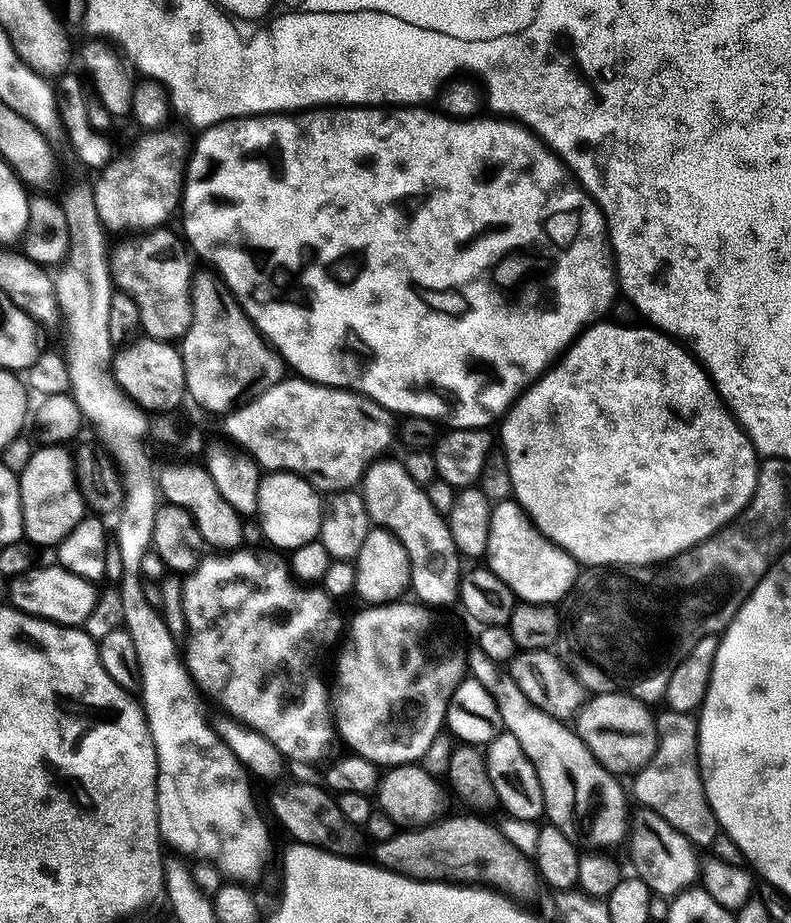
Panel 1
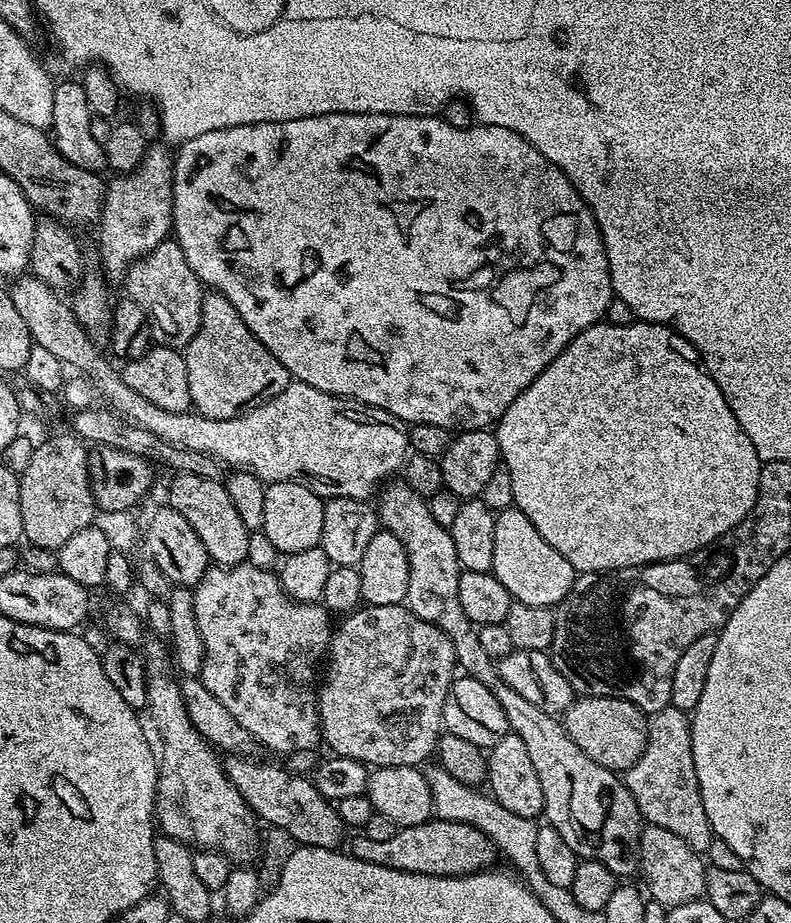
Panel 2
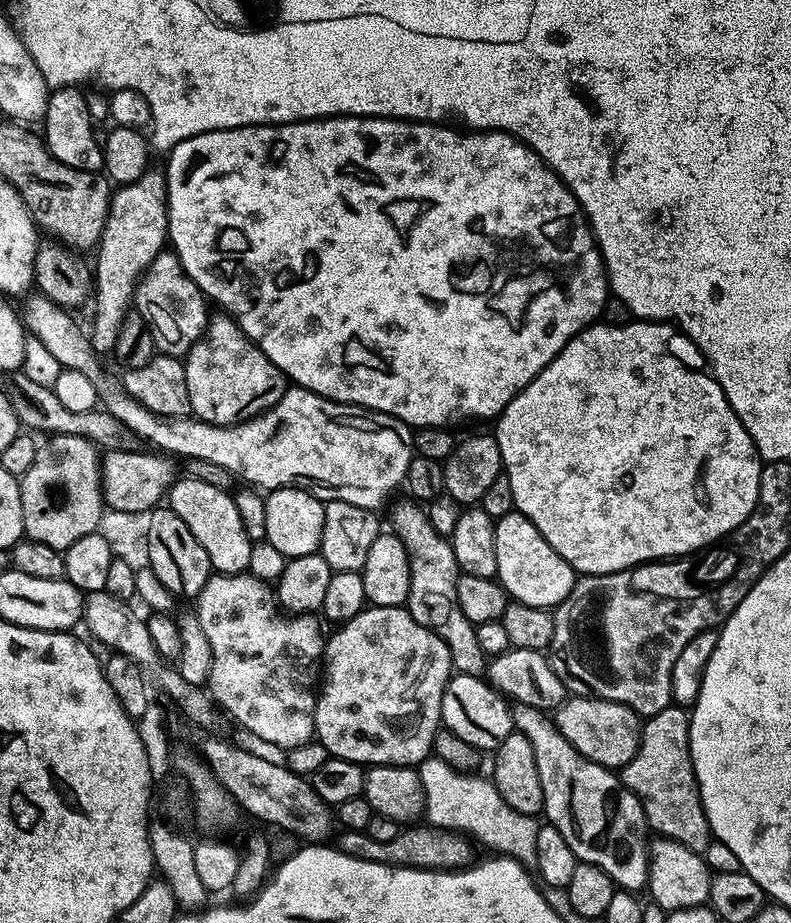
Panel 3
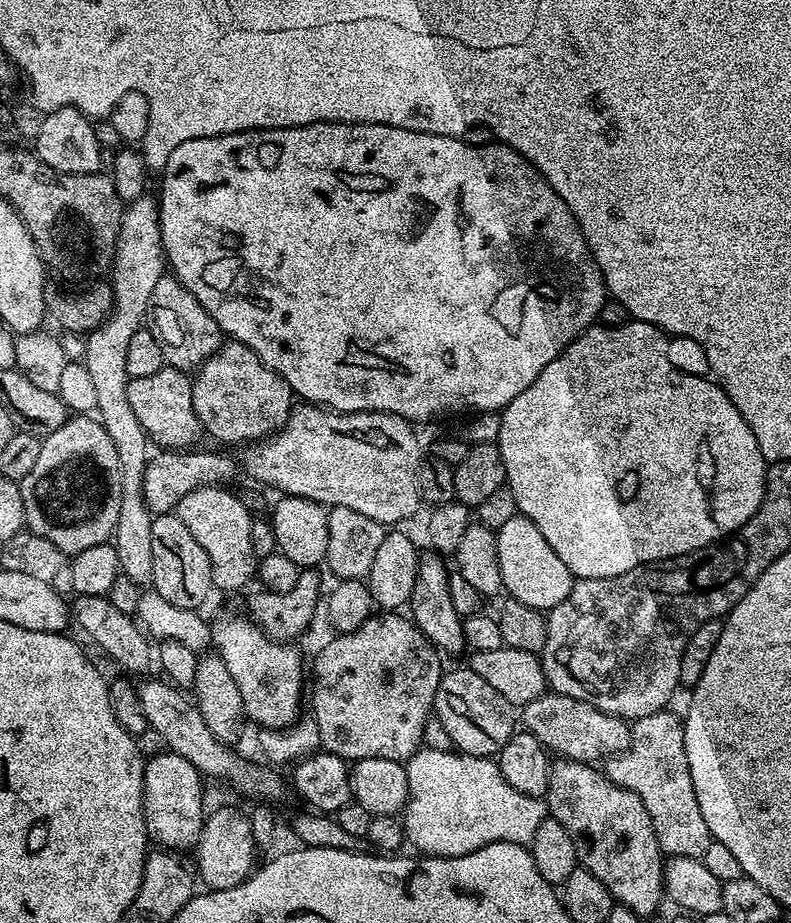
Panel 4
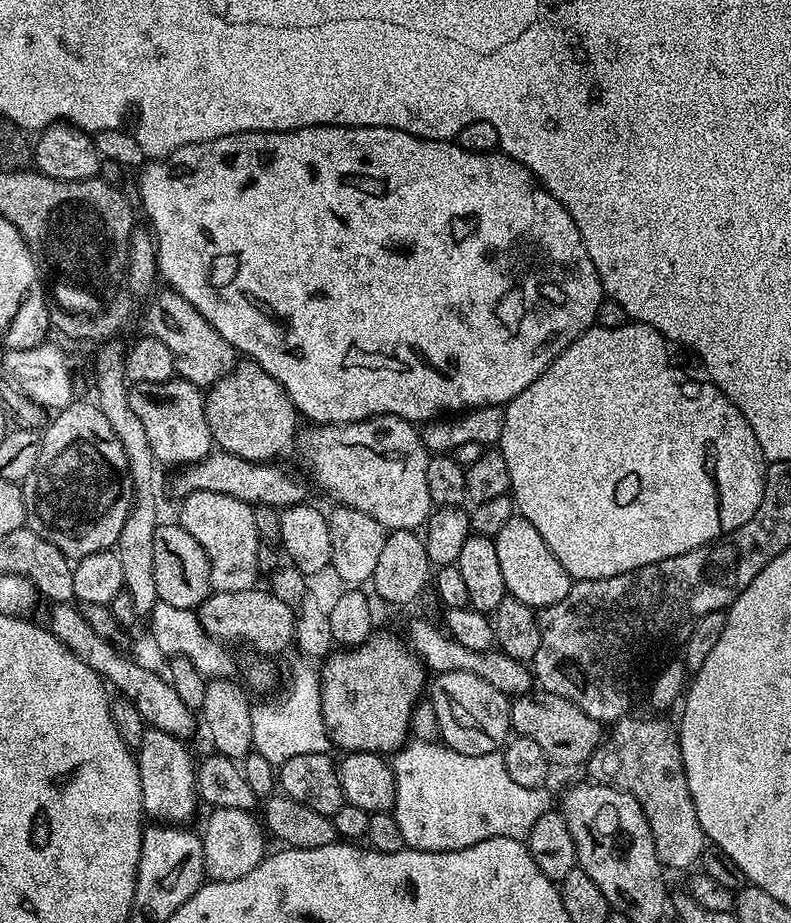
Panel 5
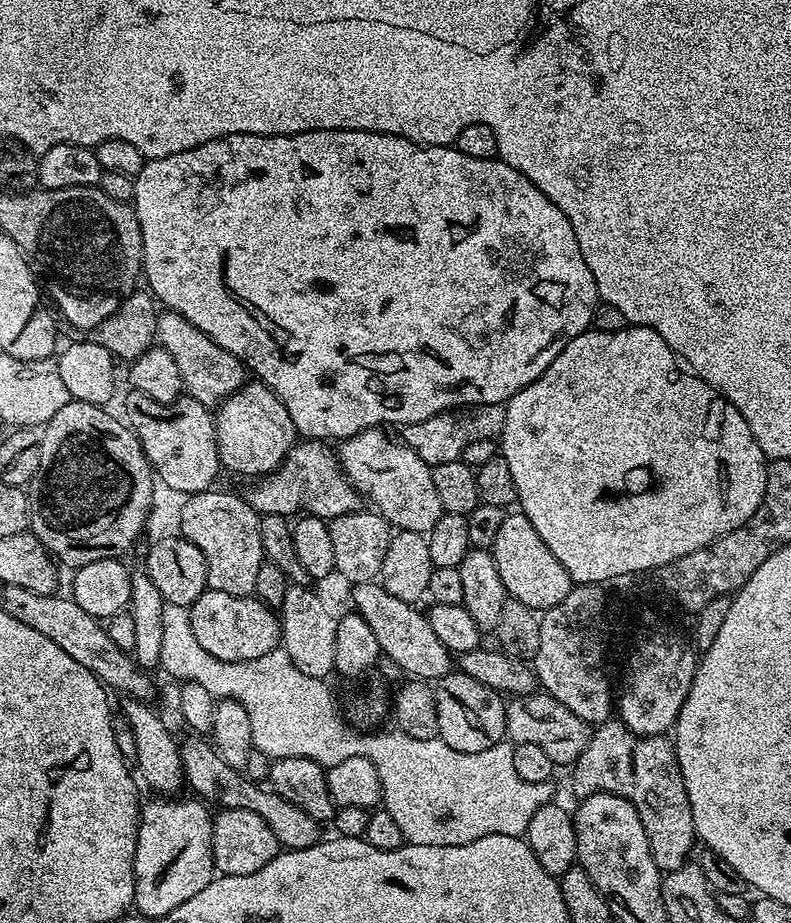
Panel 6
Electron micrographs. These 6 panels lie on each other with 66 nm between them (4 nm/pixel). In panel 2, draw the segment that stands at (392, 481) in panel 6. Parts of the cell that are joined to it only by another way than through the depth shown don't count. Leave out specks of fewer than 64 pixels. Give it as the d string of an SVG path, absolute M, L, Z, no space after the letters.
M32 274L19 277L14 283L10 295L33 341L65 364L83 368L87 379L105 392L113 405L108 404L124 420L142 430L150 430L165 442L212 456L221 465L247 470L268 484L283 480L302 482L321 498L341 496L368 500L371 492L373 495L378 485L391 477L388 476L391 472L399 473L403 469L410 445L405 425L397 416L363 404L361 400L335 396L309 384L290 382L273 400L265 400L225 420L211 420L195 410L162 410L162 406L154 406L130 390L123 375L108 365L106 357L88 356L92 350L88 345L89 333L76 319L71 307L58 298L55 289Z

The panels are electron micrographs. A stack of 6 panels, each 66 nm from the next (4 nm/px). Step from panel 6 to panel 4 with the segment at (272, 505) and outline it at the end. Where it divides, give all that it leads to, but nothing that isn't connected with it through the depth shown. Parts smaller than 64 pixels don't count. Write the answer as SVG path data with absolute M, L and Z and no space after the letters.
M164 450L159 454L153 455L148 461L148 465L144 467L144 501L148 507L156 514L168 514L176 509L178 502L182 502L182 498L186 498L186 494L190 494L199 488L215 488L217 486L231 485L231 480L236 476L236 468L238 472L238 460L232 456L227 456L224 452L196 452L197 450Z

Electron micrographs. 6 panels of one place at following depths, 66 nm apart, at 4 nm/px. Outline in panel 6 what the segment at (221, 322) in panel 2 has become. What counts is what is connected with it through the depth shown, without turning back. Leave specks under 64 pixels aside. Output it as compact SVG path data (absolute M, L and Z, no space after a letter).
M245 382L233 396L227 396L215 409L214 419L220 467L225 473L233 472L236 476L252 476L248 478L267 476L287 458L290 449L298 442L298 433L294 426L294 418L290 418L290 410L282 406L274 390L270 390L259 382Z

